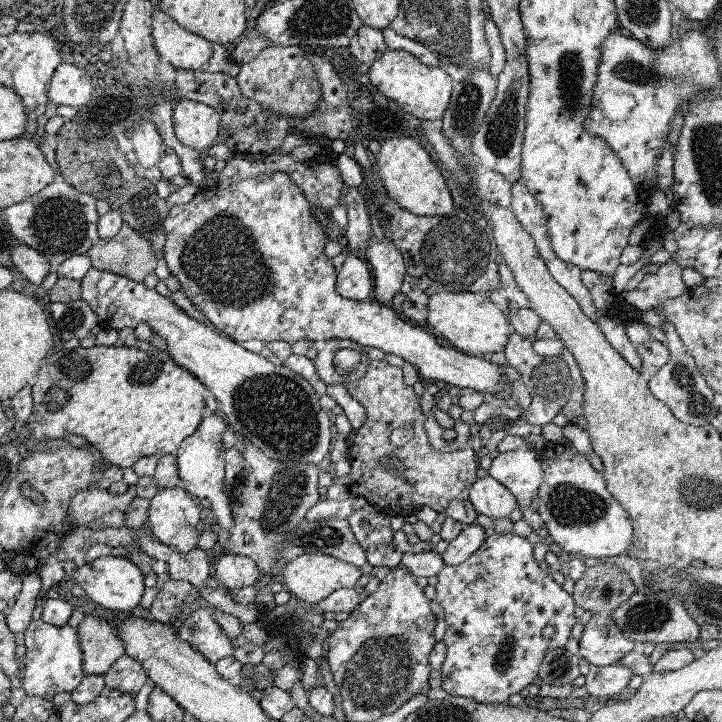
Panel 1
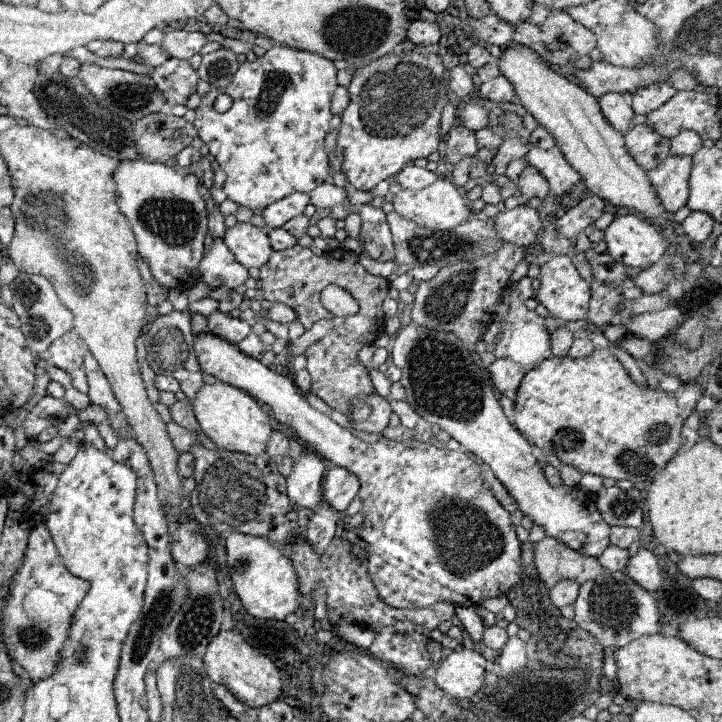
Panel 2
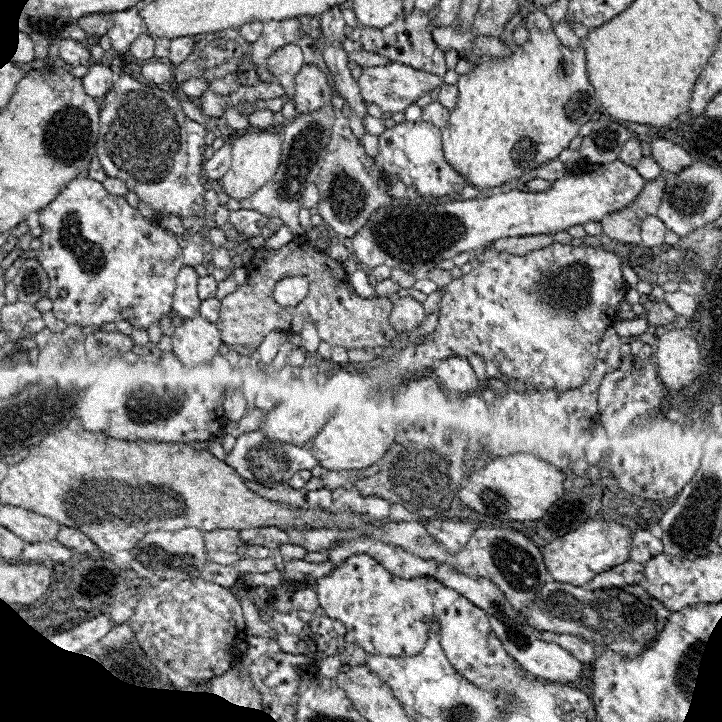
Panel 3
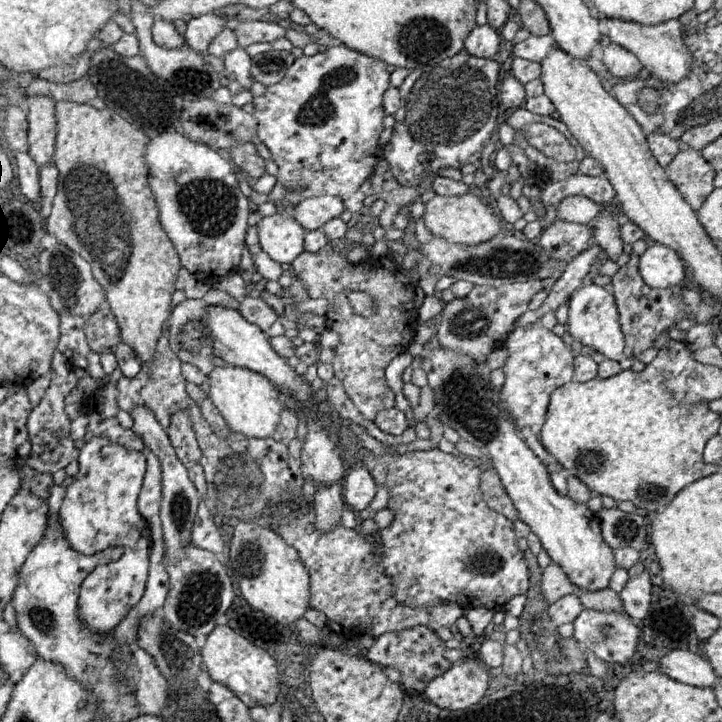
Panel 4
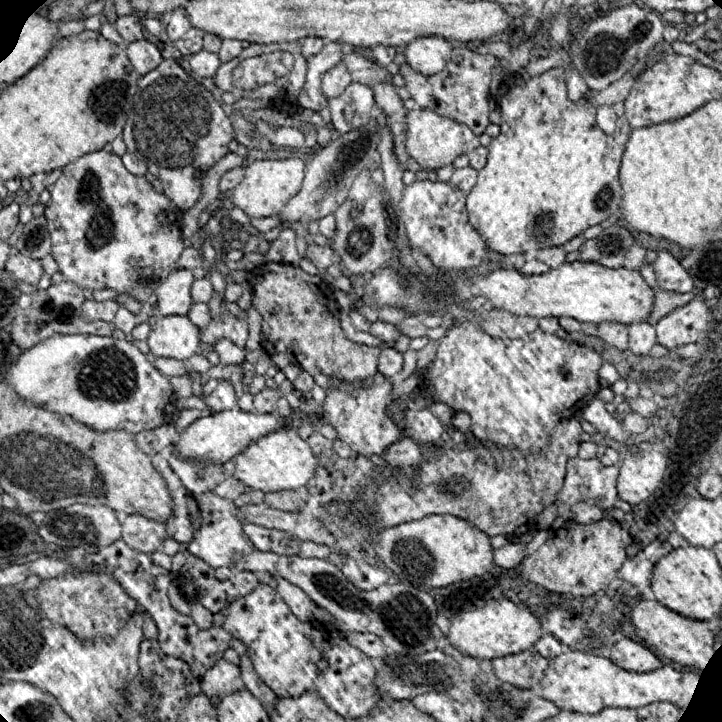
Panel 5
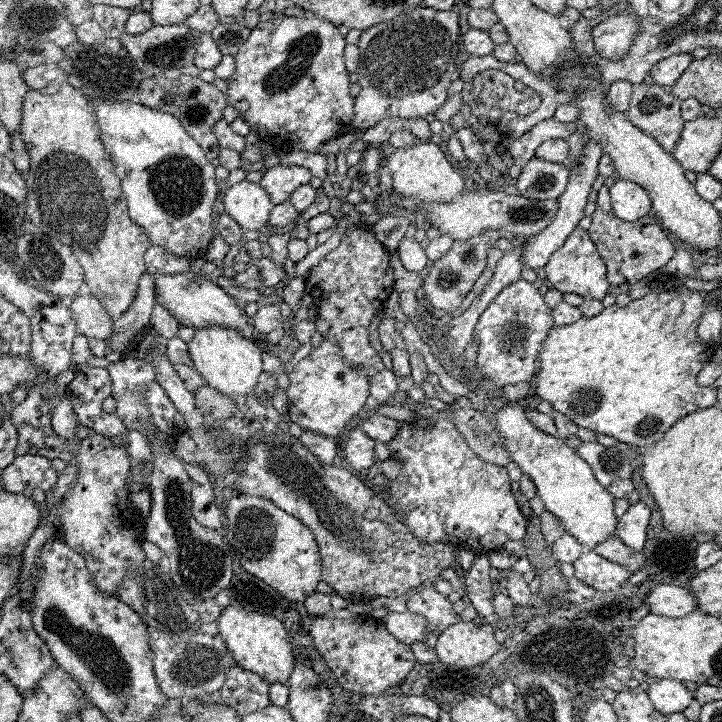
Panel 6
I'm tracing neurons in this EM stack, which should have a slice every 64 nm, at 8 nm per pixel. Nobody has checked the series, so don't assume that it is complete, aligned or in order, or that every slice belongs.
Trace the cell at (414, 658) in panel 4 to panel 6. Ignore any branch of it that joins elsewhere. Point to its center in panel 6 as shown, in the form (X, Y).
(437, 610)

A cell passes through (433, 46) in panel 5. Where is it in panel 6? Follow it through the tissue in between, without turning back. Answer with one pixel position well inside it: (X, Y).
(630, 202)

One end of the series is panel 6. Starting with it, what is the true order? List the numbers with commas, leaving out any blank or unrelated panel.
6, 5, 4, 3, 2, 1

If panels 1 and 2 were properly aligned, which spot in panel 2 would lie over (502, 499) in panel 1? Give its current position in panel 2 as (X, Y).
(241, 243)

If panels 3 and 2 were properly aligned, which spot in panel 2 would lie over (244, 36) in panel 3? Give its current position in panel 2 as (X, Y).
(535, 137)

